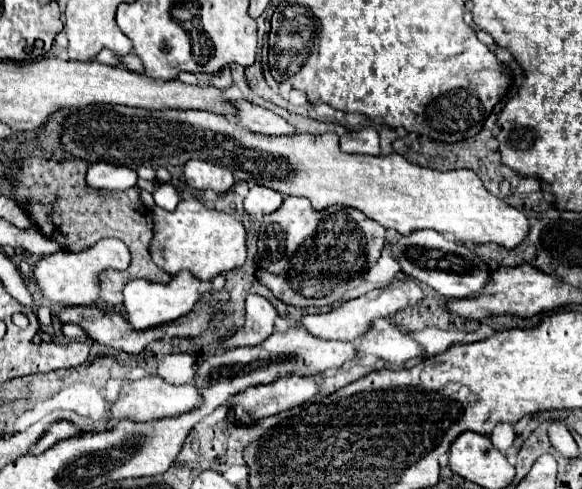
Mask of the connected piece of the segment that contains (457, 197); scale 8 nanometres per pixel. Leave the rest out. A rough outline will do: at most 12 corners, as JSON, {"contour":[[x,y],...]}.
{"contour":[[86,105],[60,147],[360,209],[386,229],[520,245],[530,225],[470,169],[350,155],[212,111]]}

